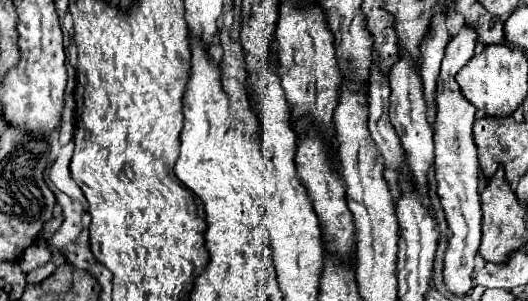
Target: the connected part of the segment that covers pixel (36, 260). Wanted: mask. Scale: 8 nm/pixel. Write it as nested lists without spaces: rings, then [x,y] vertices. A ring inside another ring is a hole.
[[[33,243],[31,247],[27,247],[27,251],[23,251],[23,261],[19,257],[19,265],[25,273],[49,263],[53,257],[53,253],[49,251],[49,247],[45,243]]]

